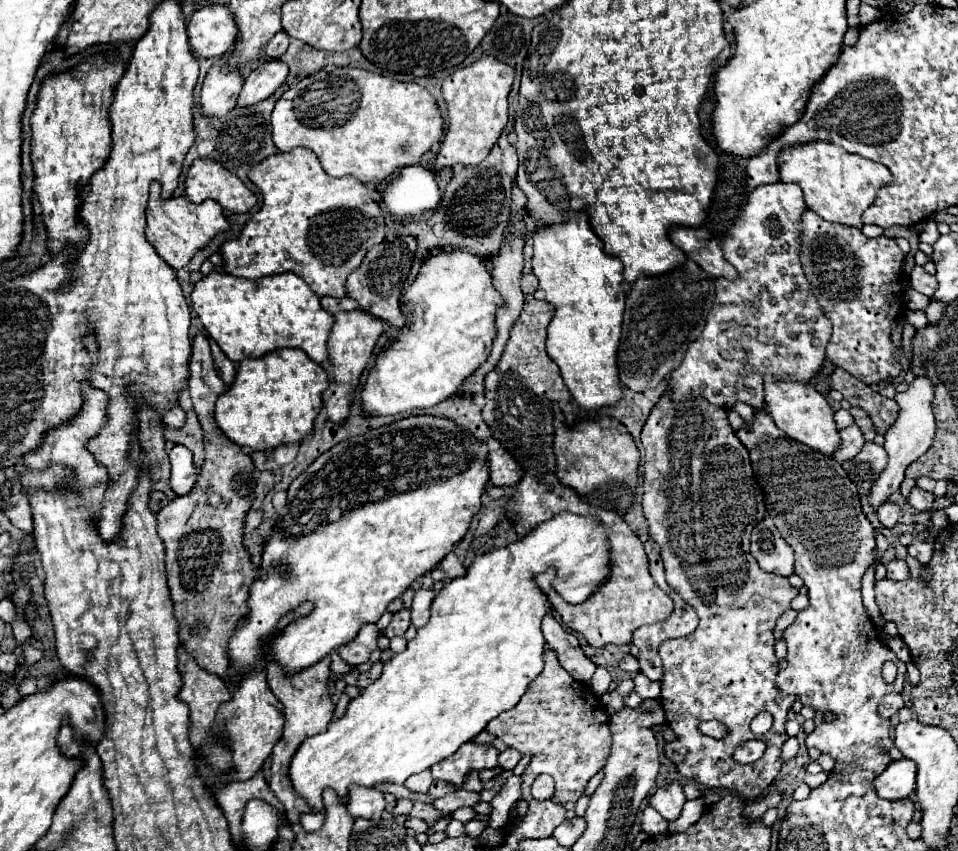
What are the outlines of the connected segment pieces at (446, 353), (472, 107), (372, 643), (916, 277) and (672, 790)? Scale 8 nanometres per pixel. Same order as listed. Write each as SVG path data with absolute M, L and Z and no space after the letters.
M438 252L422 264L416 280L404 292L406 302L418 302L418 310L412 314L422 314L422 318L402 328L400 336L380 352L374 368L368 372L360 394L366 416L394 416L416 408L432 408L434 404L458 394L460 384L488 358L496 334L494 314L496 306L502 304L502 298L494 290L492 276L486 268L488 264L484 258L468 252Z
M482 56L442 82L442 96L448 110L448 132L436 156L438 170L454 164L478 166L490 154L508 122L508 92L512 88L512 80L514 70L508 64L494 56Z
M364 624L358 636L350 644L338 648L338 654L350 666L358 666L362 662L368 662L372 650L378 648L378 638L380 638L380 630L376 628L376 624Z
M914 266L912 274L910 274L910 284L914 290L926 294L926 296L932 296L932 292L936 290L936 278L926 274L922 266Z
M670 784L668 788L660 788L650 798L650 806L654 806L666 820L676 820L682 812L684 802L686 802L686 798L682 794L680 784Z

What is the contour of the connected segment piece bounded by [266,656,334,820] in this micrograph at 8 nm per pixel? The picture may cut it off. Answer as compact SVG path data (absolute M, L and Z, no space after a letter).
M326 656L324 660L320 660L318 664L294 674L294 676L286 676L278 664L270 664L266 666L266 676L268 676L268 686L274 692L274 696L282 702L284 706L284 734L282 738L276 742L274 750L272 750L272 778L270 778L270 790L276 794L276 798L284 804L290 820L298 820L298 814L308 812L308 806L304 800L300 800L290 786L288 780L288 764L292 754L296 752L296 748L300 746L300 742L306 736L314 736L326 730L328 722L332 720L332 710L334 704L330 700L330 690L328 690L328 674L330 672L330 658Z

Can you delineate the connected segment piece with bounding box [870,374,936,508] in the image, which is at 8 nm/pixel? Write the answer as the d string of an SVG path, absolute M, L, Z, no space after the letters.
M926 374L922 376L916 376L916 380L910 384L910 388L902 394L896 394L894 400L898 402L900 410L898 410L898 418L890 424L890 428L886 430L884 438L884 448L888 450L888 468L878 476L876 484L872 486L870 490L870 504L872 508L878 508L878 504L882 500L888 500L892 492L896 492L900 488L900 482L904 480L904 472L906 468L918 458L922 456L930 444L932 444L932 438L934 438L934 414L932 414L932 400L934 400L934 384L928 380Z

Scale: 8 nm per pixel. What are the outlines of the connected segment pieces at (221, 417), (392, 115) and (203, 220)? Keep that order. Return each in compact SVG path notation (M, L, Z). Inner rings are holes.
M280 348L238 364L234 382L216 400L214 418L234 444L248 446L250 450L272 450L282 444L300 442L312 432L326 388L328 376L320 364L298 348Z
M330 66L322 68L316 74L306 76L296 86L288 88L272 110L272 140L280 152L290 152L292 148L304 146L316 152L324 172L328 176L354 176L356 180L382 182L392 172L412 166L420 160L424 152L428 152L442 138L444 118L436 106L436 100L428 94L426 88L416 82L398 82L386 76L360 70L360 68L340 68ZM308 96L332 96L326 102L310 104Z
M154 180L150 184L150 200L146 206L146 220L148 220L146 238L174 270L180 270L190 262L196 250L204 248L210 242L214 234L228 230L228 222L222 214L220 204L214 200L204 200L202 204L192 204L184 196L172 196L164 200L160 192L162 192L162 186Z

